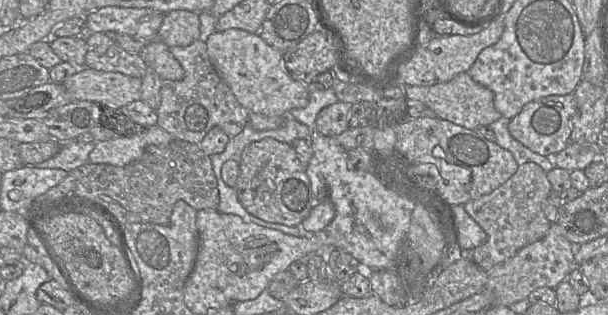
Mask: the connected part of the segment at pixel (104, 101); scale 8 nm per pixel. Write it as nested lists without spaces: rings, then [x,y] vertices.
[[[83,68],[62,85],[73,101],[90,101],[113,112],[141,99],[142,79],[120,72]]]

